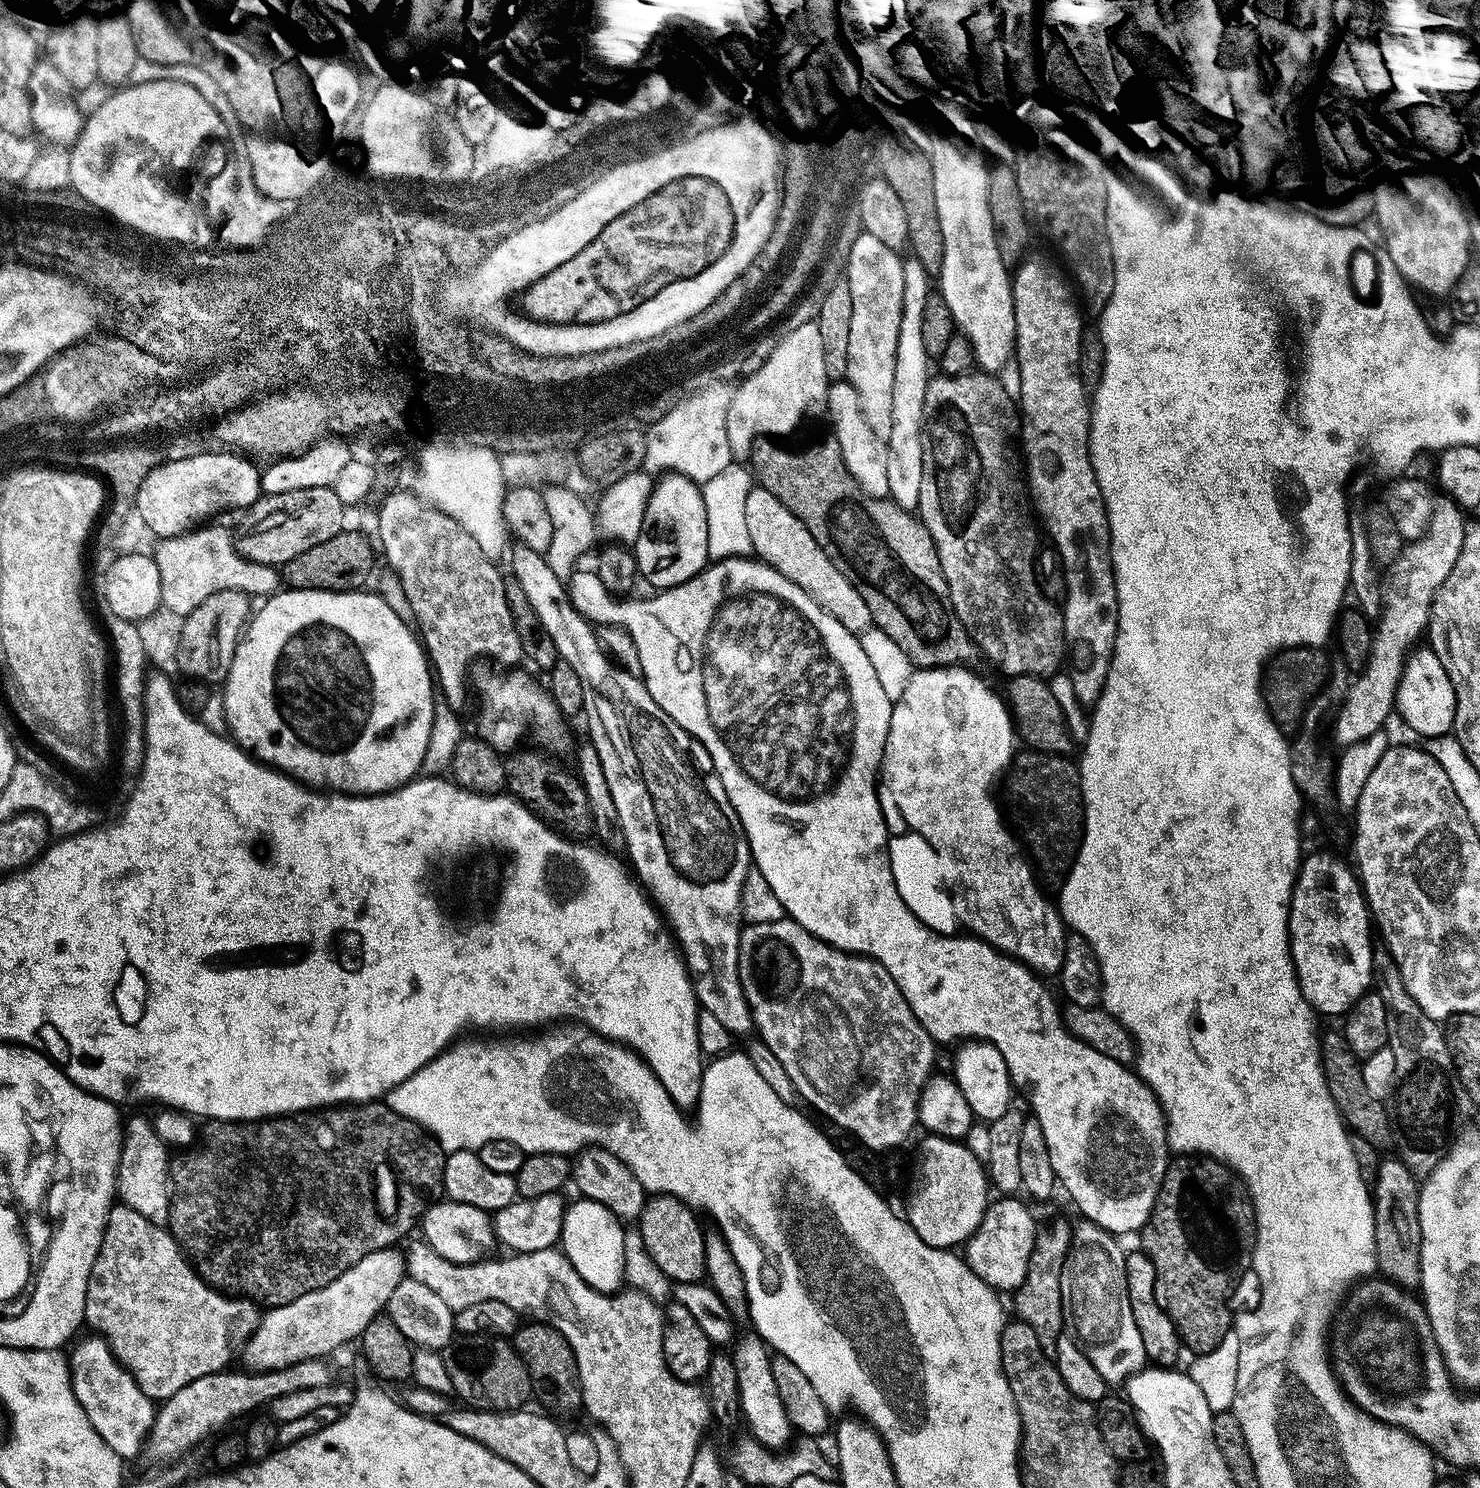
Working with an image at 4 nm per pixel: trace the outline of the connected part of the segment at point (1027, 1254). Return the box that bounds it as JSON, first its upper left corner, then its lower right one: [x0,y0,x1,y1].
[964,1199,1039,1294]

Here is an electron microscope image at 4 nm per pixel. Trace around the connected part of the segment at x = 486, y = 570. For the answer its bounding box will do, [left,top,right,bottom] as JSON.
[378,492,526,714]

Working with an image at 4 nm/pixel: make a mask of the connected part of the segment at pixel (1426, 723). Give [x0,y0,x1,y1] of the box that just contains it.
[1396,648,1456,740]

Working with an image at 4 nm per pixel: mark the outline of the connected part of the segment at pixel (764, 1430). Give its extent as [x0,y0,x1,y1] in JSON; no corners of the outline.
[732,1332,796,1452]

